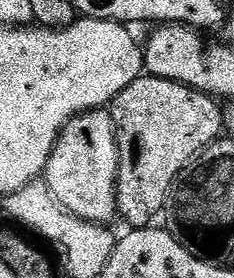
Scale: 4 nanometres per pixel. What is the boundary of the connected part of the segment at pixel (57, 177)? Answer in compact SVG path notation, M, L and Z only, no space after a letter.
M93 111L83 113L69 121L56 140L55 147L48 160L48 166L42 174L48 192L53 201L66 213L80 218L85 223L108 223L117 216L116 208L116 173L120 169L120 152L116 146L116 127L112 124L112 115L108 111Z

